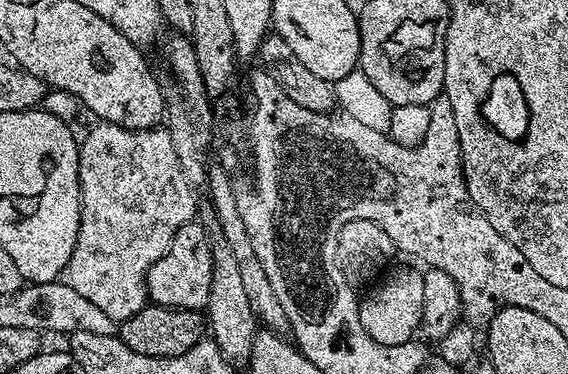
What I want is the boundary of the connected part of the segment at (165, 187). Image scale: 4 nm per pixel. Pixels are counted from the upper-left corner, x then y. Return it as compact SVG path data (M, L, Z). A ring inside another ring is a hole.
M100 121L82 137L79 147L80 222L78 239L68 260L66 284L119 323L130 319L130 315L138 315L149 304L150 267L170 251L170 243L174 243L174 235L178 235L180 228L197 216L197 190L184 174L167 128L141 131Z

